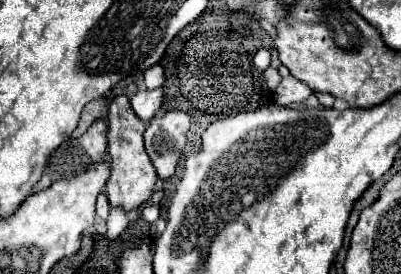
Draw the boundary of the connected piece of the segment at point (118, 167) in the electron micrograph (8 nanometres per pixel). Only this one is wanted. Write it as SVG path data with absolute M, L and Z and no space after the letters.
M118 95L110 103L108 129L110 129L108 131L108 147L110 147L108 151L110 151L110 159L112 159L112 173L106 183L106 197L112 207L122 207L122 209L130 211L130 209L146 203L146 199L150 199L150 195L154 193L158 175L154 171L154 165L150 163L150 157L144 151L142 133L144 133L146 125L132 111L126 95Z

